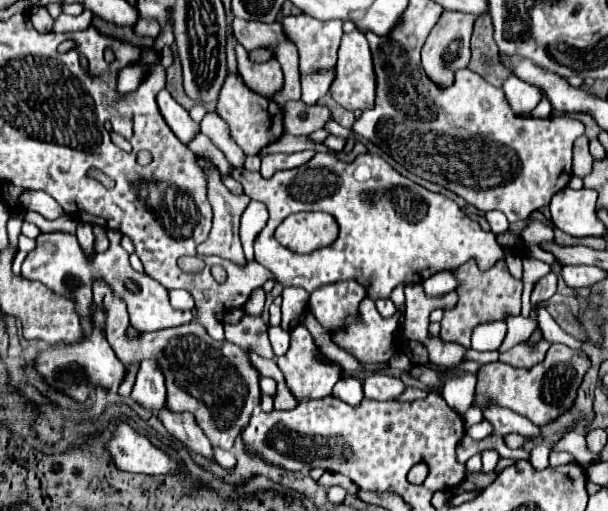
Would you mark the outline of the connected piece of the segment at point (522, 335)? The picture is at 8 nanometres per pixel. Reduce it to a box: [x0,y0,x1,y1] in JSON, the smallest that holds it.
[498,316,536,354]

